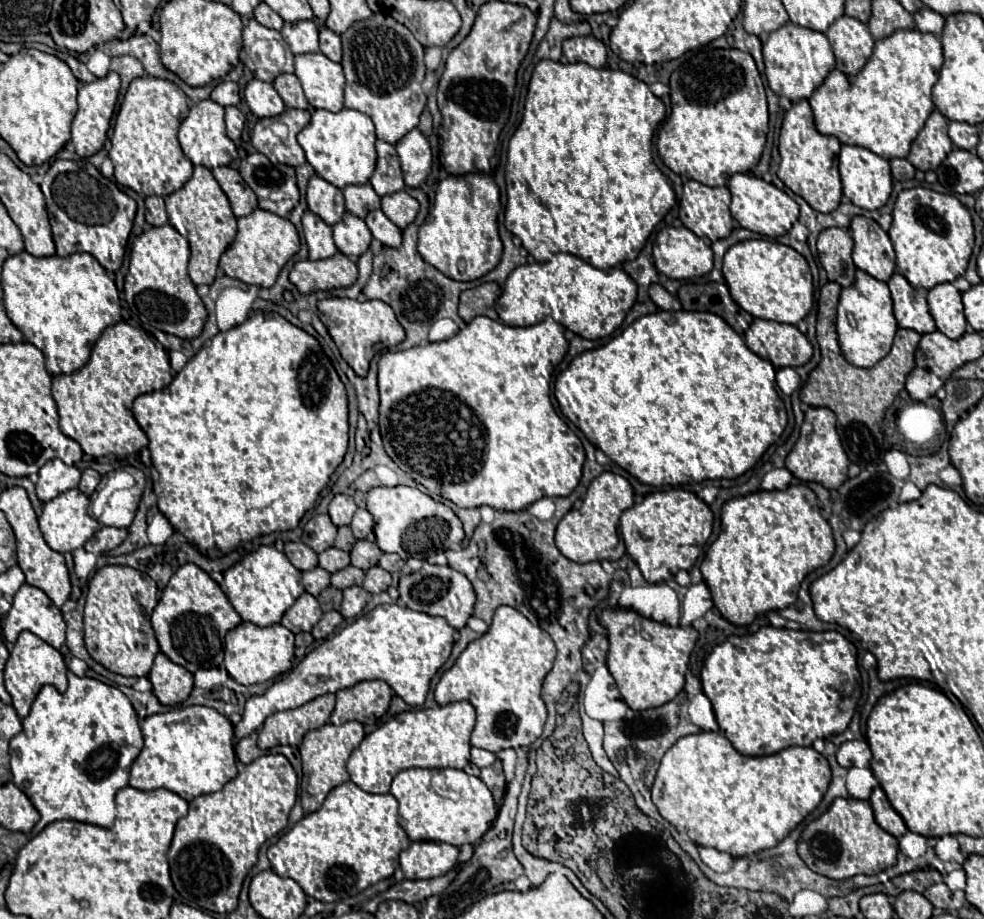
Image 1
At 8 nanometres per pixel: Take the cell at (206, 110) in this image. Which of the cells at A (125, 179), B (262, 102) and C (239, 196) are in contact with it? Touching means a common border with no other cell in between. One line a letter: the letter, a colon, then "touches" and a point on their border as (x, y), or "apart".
A: touches (178, 139)
B: apart
C: touches (220, 166)

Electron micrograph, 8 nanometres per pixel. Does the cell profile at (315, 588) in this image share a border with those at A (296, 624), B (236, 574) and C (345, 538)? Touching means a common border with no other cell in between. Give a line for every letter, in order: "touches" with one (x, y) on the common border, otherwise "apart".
A: touches (311, 594)
B: touches (302, 582)
C: apart

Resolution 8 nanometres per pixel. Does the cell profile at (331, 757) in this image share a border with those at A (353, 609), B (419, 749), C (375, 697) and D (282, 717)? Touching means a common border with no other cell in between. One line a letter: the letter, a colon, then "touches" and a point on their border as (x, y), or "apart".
A: apart
B: touches (349, 756)
C: touches (346, 722)
D: touches (312, 730)

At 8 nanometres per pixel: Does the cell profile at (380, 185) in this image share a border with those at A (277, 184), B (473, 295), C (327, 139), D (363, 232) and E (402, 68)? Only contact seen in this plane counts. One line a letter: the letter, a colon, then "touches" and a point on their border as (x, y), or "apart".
A: apart
B: apart
C: touches (376, 160)
D: apart
E: touches (386, 141)

